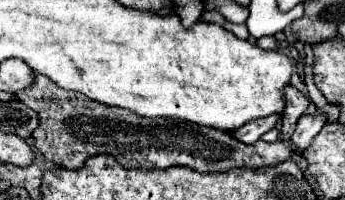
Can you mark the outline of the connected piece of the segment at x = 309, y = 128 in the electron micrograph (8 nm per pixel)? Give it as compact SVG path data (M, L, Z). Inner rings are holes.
M319 108L311 114L305 114L303 118L299 118L297 130L293 132L291 140L297 144L299 150L305 150L309 146L309 142L319 134L319 130L323 128L325 122L327 122L327 114Z

